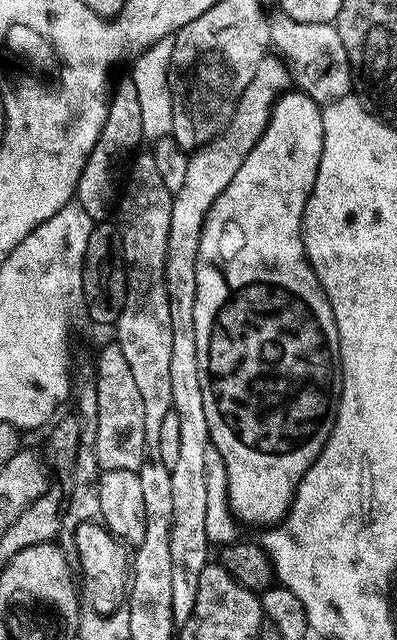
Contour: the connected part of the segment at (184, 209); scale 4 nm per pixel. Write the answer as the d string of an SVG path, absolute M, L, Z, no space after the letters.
M274 54L264 55L263 61L257 66L257 74L253 74L253 82L245 86L245 94L239 99L233 118L228 122L227 129L216 140L210 140L204 148L193 152L189 158L189 170L185 173L185 183L181 190L173 194L171 201L171 217L169 218L169 245L166 251L166 293L169 296L169 316L172 323L171 341L171 381L173 381L173 411L181 418L181 451L177 453L177 462L171 470L173 478L173 520L169 534L169 554L173 570L173 621L182 624L193 614L193 602L197 602L197 582L201 582L201 570L209 562L207 548L209 541L206 534L206 486L205 486L205 450L212 447L209 434L209 422L205 418L205 401L201 399L201 378L197 378L197 330L194 329L194 311L196 310L197 254L200 252L201 230L205 226L205 218L209 210L215 206L217 198L221 198L221 190L233 182L233 174L241 168L249 150L259 140L265 130L267 119L271 117L271 107L280 95L288 91L292 83L291 73L286 64Z

